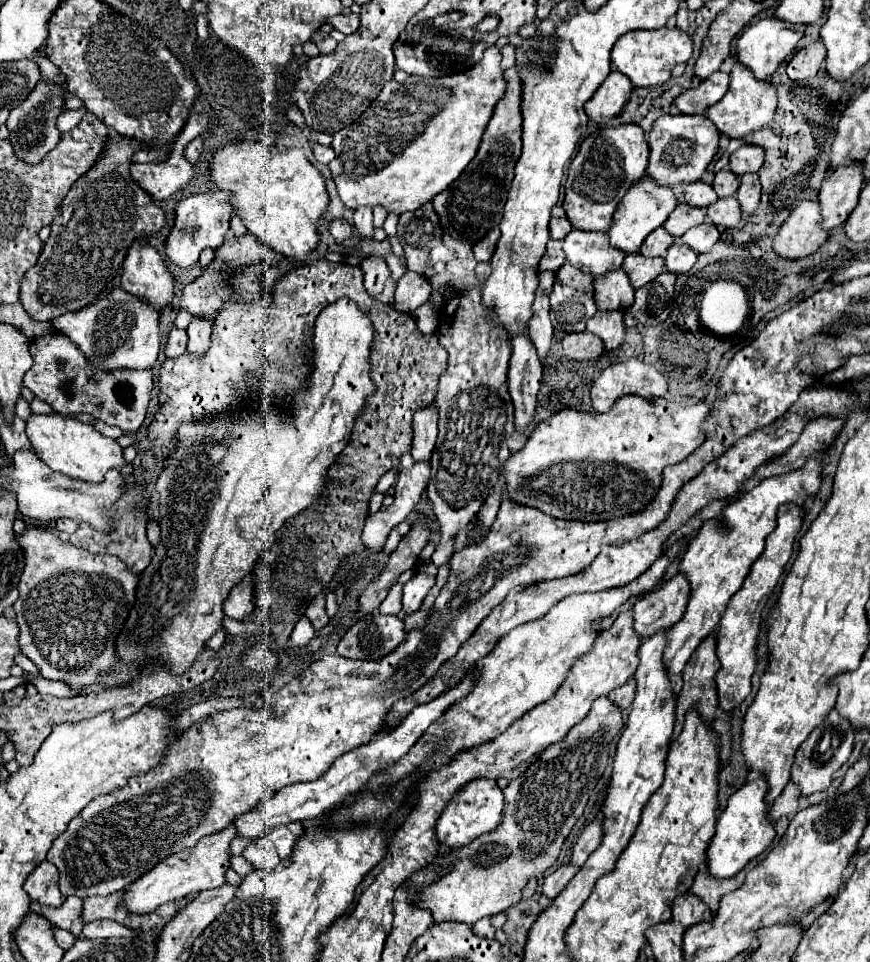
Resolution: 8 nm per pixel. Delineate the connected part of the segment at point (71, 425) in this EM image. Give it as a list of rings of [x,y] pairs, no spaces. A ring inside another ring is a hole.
[[[31,414],[27,420],[27,436],[37,456],[49,468],[75,480],[101,482],[105,472],[111,468],[119,468],[121,472],[127,472],[127,476],[133,472],[131,464],[123,460],[123,448],[117,444],[117,440],[99,434],[93,426],[83,424],[77,418],[61,414]]]

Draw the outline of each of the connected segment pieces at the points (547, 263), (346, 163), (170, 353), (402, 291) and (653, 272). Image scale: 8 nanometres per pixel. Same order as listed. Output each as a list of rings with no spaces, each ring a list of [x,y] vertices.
[[[549,240],[547,242],[547,250],[543,254],[543,258],[539,260],[539,270],[557,270],[565,264],[565,254],[561,250],[561,242],[557,240]]]
[[[491,46],[485,50],[483,60],[465,72],[443,78],[409,76],[403,84],[389,80],[361,118],[333,136],[331,148],[335,150],[335,160],[329,162],[329,170],[341,202],[351,210],[359,206],[383,206],[387,212],[403,214],[413,212],[425,202],[433,200],[453,180],[457,180],[477,154],[485,126],[493,116],[493,108],[505,92],[499,62],[501,52],[497,46]]]
[[[173,328],[165,346],[165,356],[175,358],[175,356],[181,356],[185,350],[187,350],[187,332]]]
[[[407,270],[397,282],[393,306],[399,312],[411,314],[415,308],[425,304],[429,300],[429,296],[431,296],[431,282],[427,278],[423,278],[421,274]]]
[[[627,254],[621,268],[627,272],[633,288],[641,288],[663,272],[663,258],[659,258],[659,256],[645,258],[641,254]]]

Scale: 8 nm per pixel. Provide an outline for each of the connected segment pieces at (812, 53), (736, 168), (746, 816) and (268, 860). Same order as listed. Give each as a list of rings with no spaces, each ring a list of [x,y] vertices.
[[[813,42],[801,48],[787,64],[787,76],[791,80],[807,80],[817,76],[821,62],[825,60],[825,46],[821,42]]]
[[[745,144],[739,150],[735,150],[731,154],[731,172],[737,176],[743,176],[747,172],[757,172],[763,166],[763,148],[761,146],[753,146],[753,144]]]
[[[763,776],[749,780],[731,798],[717,820],[717,832],[707,850],[707,870],[715,878],[735,876],[751,858],[759,856],[775,838],[775,824],[769,820],[769,806],[765,802],[769,786]]]
[[[267,836],[255,840],[249,848],[245,848],[243,858],[251,862],[253,868],[261,868],[261,870],[273,870],[281,862],[275,846],[267,840]]]

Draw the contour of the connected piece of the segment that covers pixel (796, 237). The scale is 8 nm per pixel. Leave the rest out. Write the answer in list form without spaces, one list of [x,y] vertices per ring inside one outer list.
[[[805,200],[781,224],[773,240],[773,252],[783,260],[801,260],[817,252],[827,236],[821,228],[819,204]]]

